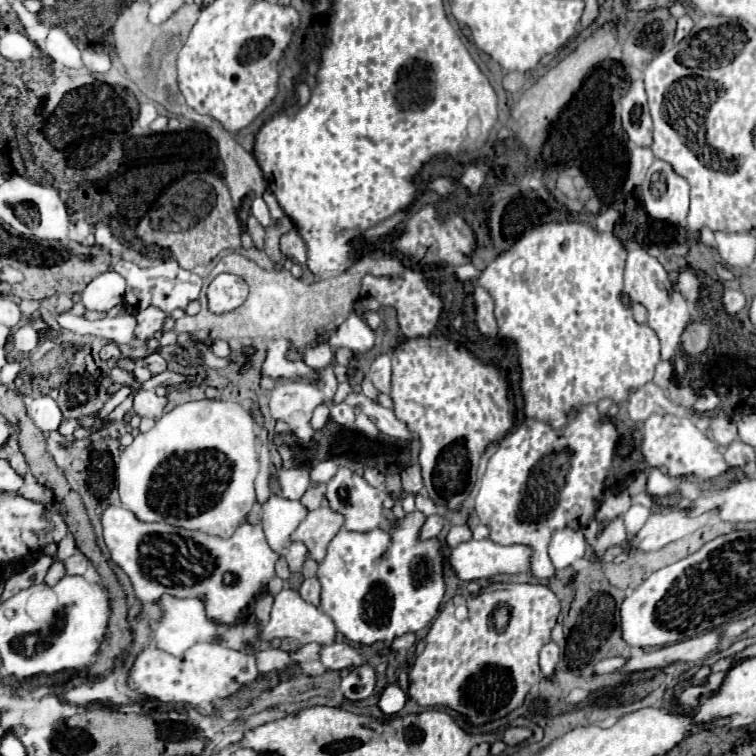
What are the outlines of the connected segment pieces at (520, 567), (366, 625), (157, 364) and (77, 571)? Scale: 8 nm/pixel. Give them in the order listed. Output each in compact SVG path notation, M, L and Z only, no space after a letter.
M467 541L453 549L449 561L463 581L489 579L503 573L529 571L531 561L529 545L497 545L495 541Z
M411 511L401 519L389 519L389 529L373 529L369 533L357 533L341 529L327 545L327 555L319 563L321 583L321 609L335 621L337 631L355 643L373 645L377 641L393 641L405 633L417 633L427 627L439 613L439 605L445 595L445 551L443 541L437 537L421 539L421 527L425 523L421 511Z
M153 353L151 357L147 357L145 363L147 363L147 369L149 369L151 373L161 373L161 371L167 369L167 361L165 361L159 353Z
M75 551L69 559L63 561L65 563L65 571L67 575L83 575L89 567L89 559L81 553L81 551Z

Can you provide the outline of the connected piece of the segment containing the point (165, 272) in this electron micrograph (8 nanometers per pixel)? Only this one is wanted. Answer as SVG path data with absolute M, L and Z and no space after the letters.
M167 259L163 263L159 263L157 267L151 269L139 269L137 265L129 263L129 261L117 261L113 267L119 275L125 277L127 281L127 293L125 293L125 307L131 307L131 313L137 313L141 309L147 307L159 307L165 313L173 313L175 309L185 309L187 303L195 301L201 293L203 287L203 279L193 273L193 271L185 271L177 265L175 259Z

